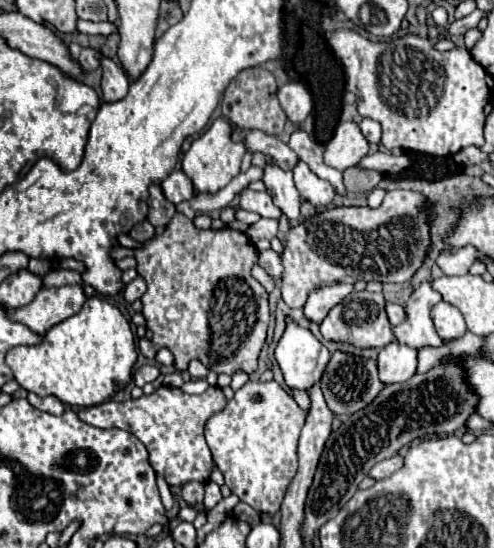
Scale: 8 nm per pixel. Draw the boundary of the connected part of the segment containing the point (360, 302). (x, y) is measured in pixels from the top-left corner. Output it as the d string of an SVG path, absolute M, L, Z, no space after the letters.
M353 292L349 296L345 296L345 300L341 304L337 304L321 322L321 334L325 340L333 340L333 342L349 342L361 348L381 348L387 346L389 342L395 340L393 332L391 332L391 324L387 320L385 314L385 298L379 292Z

